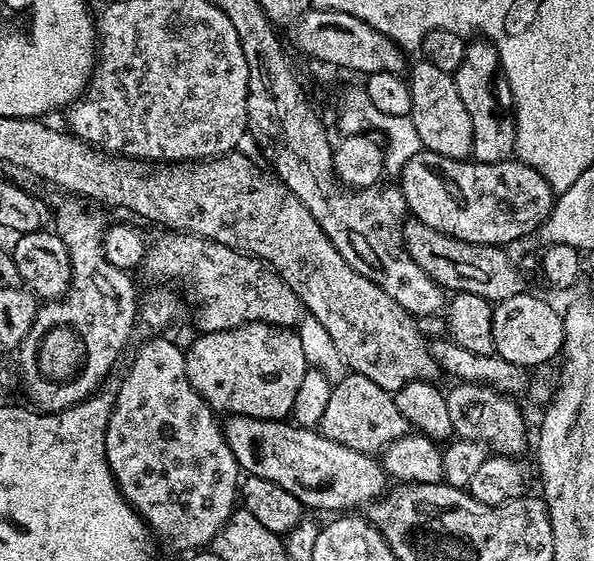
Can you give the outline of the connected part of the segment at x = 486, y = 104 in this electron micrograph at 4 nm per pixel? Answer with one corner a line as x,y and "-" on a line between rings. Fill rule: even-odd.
475,39
468,44
465,59
453,75
473,125
471,157
477,161
506,161
515,152
515,106
510,87
505,83
495,85
495,76
498,78
500,73
495,46
486,39

